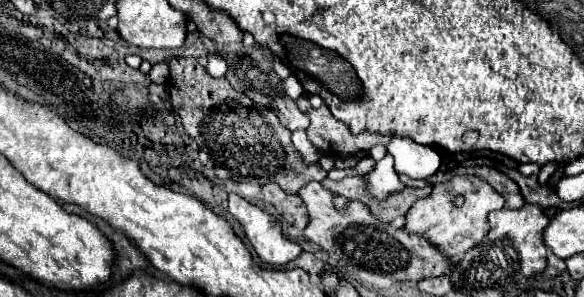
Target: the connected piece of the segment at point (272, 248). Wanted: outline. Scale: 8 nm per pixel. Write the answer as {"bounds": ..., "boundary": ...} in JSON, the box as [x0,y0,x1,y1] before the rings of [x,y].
{"bounds":[228,193,302,265],"boundary":[[[230,193],[228,211],[232,217],[240,221],[248,243],[254,247],[262,263],[286,265],[302,253],[300,245],[284,239],[280,223],[270,213],[262,211],[256,205],[250,205],[246,199],[238,197],[236,193]]]}

